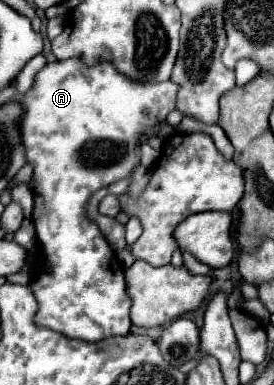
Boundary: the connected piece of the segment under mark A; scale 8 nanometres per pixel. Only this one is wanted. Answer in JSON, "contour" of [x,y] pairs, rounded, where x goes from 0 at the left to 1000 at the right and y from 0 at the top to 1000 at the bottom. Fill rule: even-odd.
{"contour":[[[259,151],[172,166],[135,192],[120,229],[69,249],[91,281],[69,327],[99,421],[128,431],[120,582],[164,668],[157,712],[99,738],[142,790],[135,847],[310,888],[456,873],[478,857],[478,779],[456,753],[449,691],[427,691],[354,582],[318,571],[310,530],[347,494],[478,452],[507,426],[500,364],[515,343],[595,317],[639,286],[639,244],[646,223],[624,208],[507,218],[434,192],[405,161],[318,177]]]}

